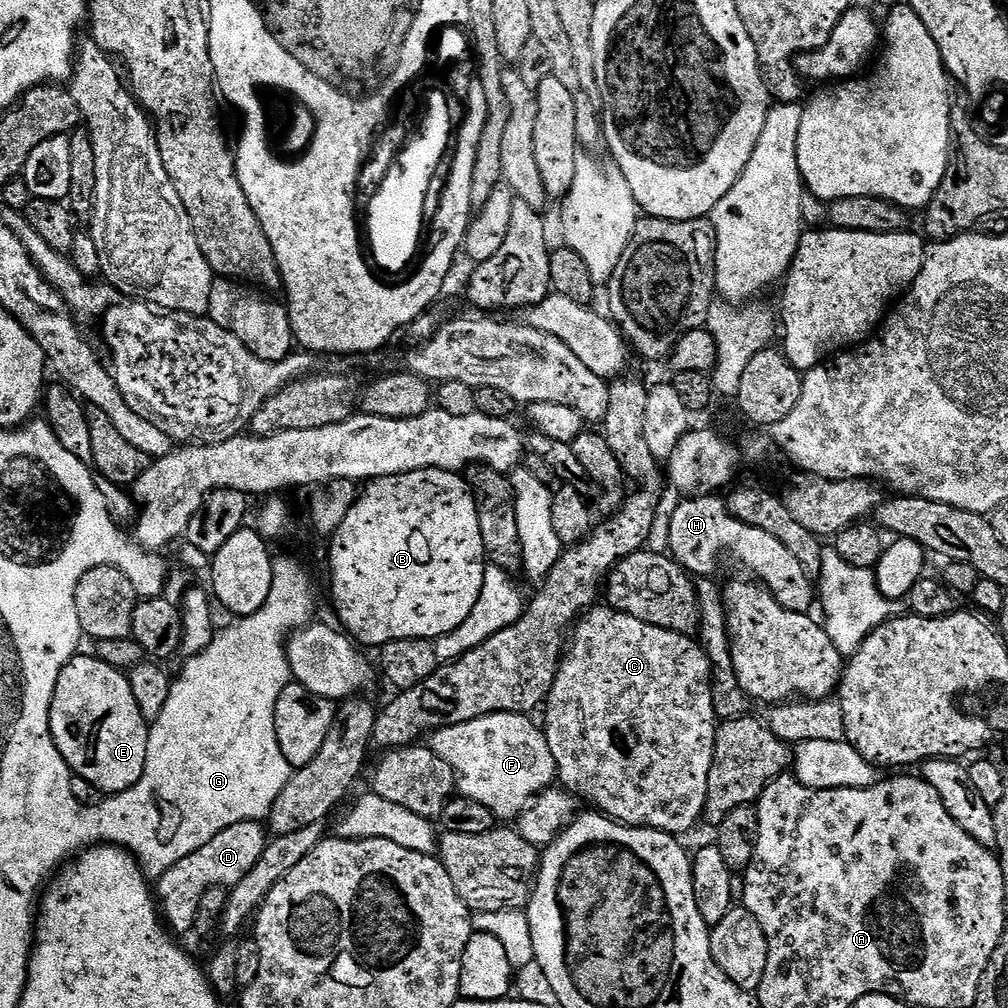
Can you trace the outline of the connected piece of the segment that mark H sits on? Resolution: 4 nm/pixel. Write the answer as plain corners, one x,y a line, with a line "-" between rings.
719,495
694,496
681,499
681,504
668,520
668,544
670,555
685,572
693,577
712,578
720,564
720,552
733,556
748,573
770,590
770,594
786,610
795,612
813,611
818,600
818,588
813,577
802,570
802,562
778,542
778,538
758,530
732,516
727,503

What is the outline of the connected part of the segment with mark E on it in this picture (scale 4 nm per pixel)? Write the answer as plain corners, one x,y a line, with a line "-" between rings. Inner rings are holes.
77,654
58,674
50,706
50,730
56,748
77,777
100,792
130,790
146,770
149,721
142,718
127,675
106,666
94,654

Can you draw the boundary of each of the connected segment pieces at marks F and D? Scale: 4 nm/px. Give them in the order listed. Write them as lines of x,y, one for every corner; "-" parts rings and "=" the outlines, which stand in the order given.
495,712
486,714
482,718
474,718
470,722
438,728
430,736
432,751
456,771
459,795
474,798
474,802
482,802
482,806
486,806
486,810
493,812
497,821
500,822
515,821
520,811
537,794
553,787
557,779
554,754
550,754
550,746
548,739
544,736
544,729
537,721
535,724
532,719
531,715
523,712
518,714
=
240,820
234,826
226,826
222,834
214,834
214,838
210,838
210,842
202,846
202,850
194,850
194,854
182,858
182,862
174,862
174,866
163,872
154,884
154,895
163,923
173,933
191,933
202,894
211,888
230,890
238,882
242,882
242,878
246,878
246,874
254,870
258,858
262,858
262,850
266,850
269,839
269,833
261,821

